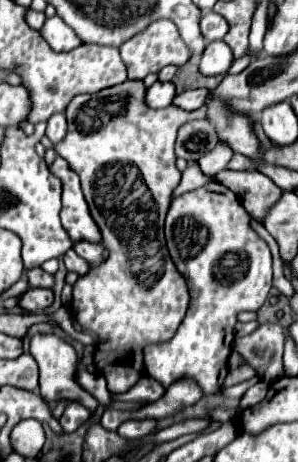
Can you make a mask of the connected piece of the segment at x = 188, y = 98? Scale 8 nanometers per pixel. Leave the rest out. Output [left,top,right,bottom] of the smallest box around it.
[173,89,207,111]

